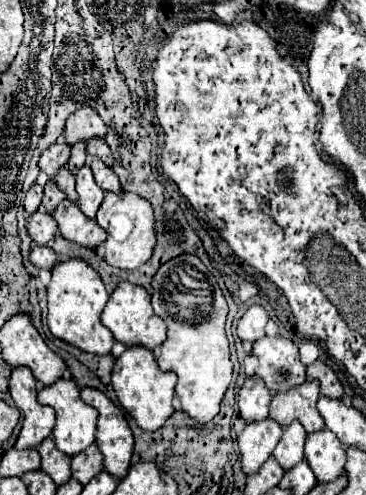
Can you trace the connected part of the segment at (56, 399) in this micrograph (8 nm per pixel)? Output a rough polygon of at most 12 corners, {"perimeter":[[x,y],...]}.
{"perimeter":[[73,378],[39,390],[57,414],[61,452],[75,456],[95,442],[97,412]]}

